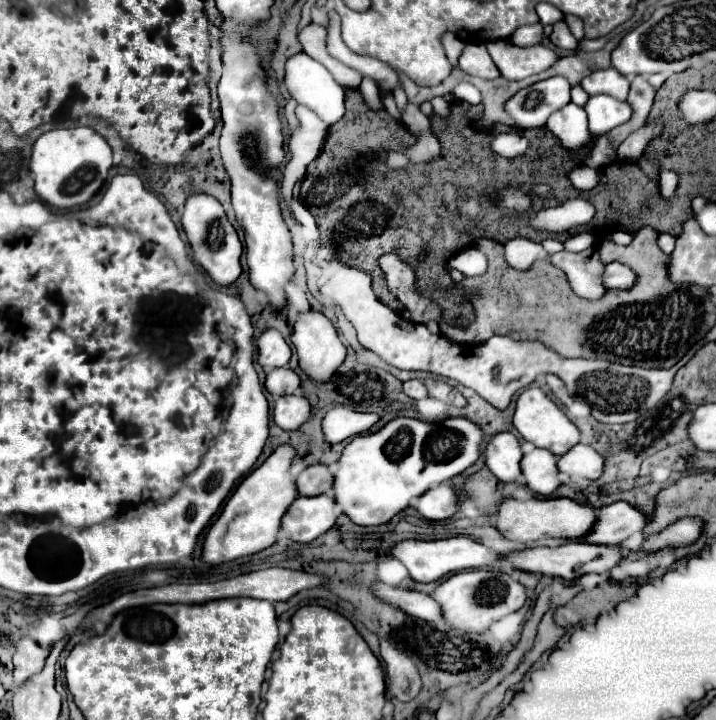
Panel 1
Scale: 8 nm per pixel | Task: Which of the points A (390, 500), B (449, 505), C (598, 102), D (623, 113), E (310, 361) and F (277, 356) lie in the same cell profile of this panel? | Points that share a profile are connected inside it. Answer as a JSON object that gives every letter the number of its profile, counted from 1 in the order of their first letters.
{"A":1,"B":2,"C":3,"D":3,"E":4,"F":5}

